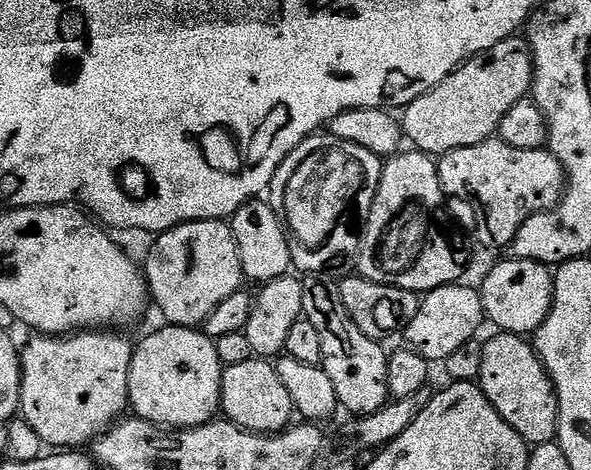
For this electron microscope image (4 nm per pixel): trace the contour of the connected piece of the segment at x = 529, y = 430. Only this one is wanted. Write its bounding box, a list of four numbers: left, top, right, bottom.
[479,332,557,446]

